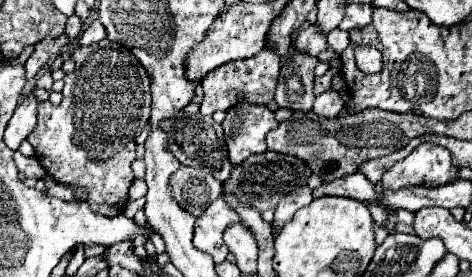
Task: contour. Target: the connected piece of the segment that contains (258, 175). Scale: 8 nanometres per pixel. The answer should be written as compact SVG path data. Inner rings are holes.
M265 152L259 156L249 156L243 164L237 164L231 172L229 182L225 184L225 190L235 194L245 206L251 206L259 212L265 212L269 208L277 208L283 194L289 194L297 186L305 186L311 176L311 170L305 162L301 162L295 156L283 156L277 152Z

